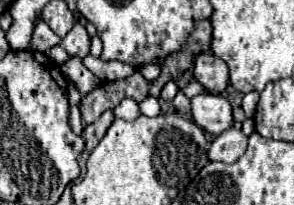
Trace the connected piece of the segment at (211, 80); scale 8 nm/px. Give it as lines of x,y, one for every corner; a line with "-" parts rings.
200,53
194,63
194,79
202,83
208,93
218,95
228,85
228,65
212,53

